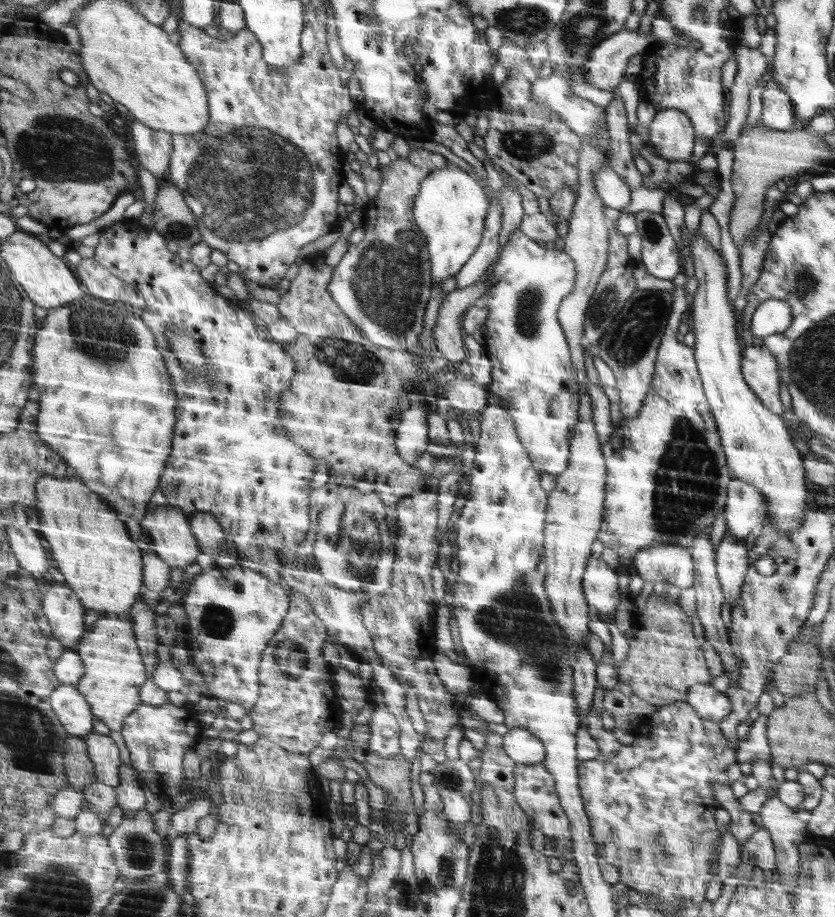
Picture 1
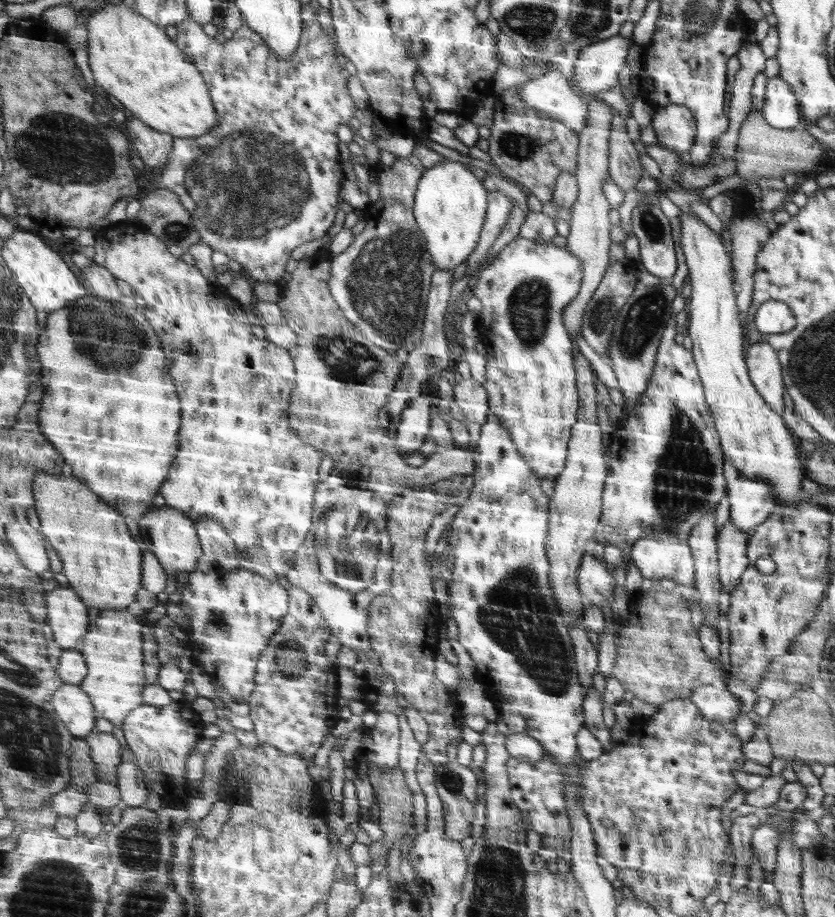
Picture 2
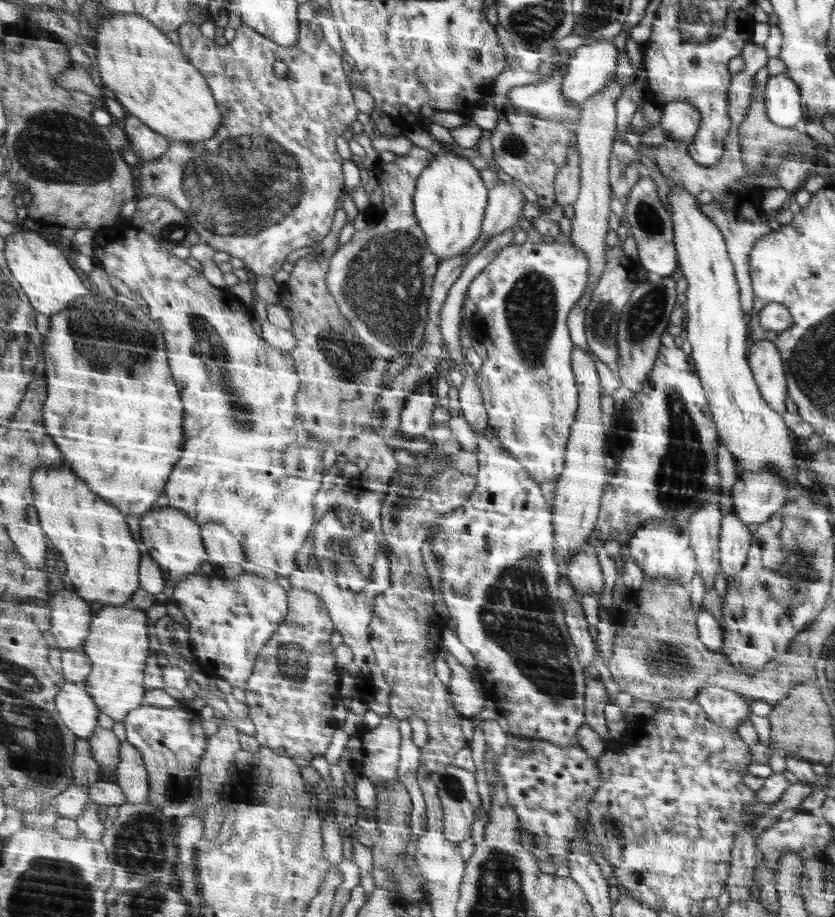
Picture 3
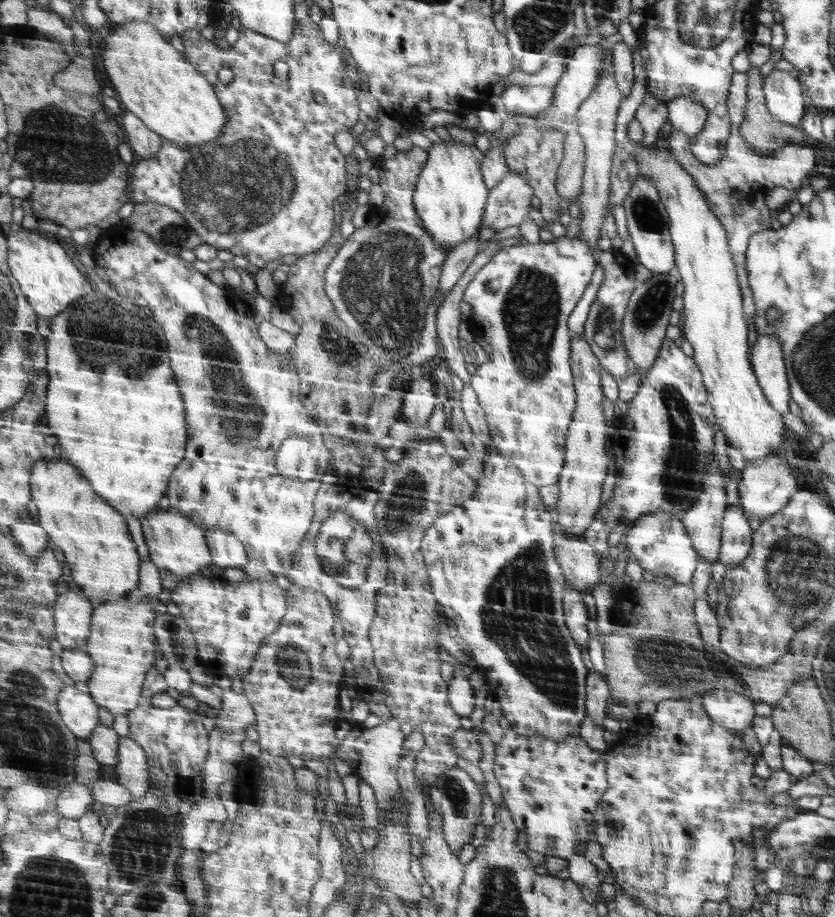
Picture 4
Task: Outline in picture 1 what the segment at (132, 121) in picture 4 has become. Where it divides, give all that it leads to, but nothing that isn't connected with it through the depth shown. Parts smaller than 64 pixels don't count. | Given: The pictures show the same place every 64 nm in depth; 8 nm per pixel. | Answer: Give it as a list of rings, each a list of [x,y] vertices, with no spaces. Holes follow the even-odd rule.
[[[135,120],[131,124],[131,136],[135,142],[135,160],[139,160],[157,180],[167,178],[175,152],[173,134],[153,130],[145,122]]]

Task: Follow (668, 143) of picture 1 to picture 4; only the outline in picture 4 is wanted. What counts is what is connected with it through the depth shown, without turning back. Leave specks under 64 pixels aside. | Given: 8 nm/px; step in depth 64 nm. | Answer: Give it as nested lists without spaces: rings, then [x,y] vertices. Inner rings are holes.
[[[673,98],[673,102],[667,104],[667,124],[671,124],[671,128],[681,132],[685,138],[701,134],[707,122],[709,112],[697,100]]]

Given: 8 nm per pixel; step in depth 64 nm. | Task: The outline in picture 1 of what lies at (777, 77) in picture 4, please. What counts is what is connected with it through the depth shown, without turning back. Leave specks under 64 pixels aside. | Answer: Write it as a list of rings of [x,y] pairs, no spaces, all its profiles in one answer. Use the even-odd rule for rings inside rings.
[[[767,82],[763,88],[763,108],[761,108],[761,124],[769,126],[771,130],[781,130],[781,132],[789,132],[789,128],[793,126],[795,118],[795,110],[793,110],[793,100],[785,94],[785,90],[781,90],[781,86],[777,86],[775,82]]]

